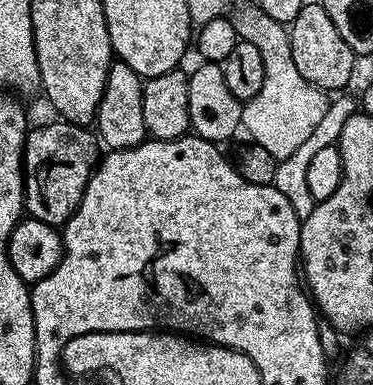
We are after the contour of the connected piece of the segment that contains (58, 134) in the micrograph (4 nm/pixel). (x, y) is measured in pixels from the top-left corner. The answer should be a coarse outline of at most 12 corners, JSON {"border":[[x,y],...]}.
{"border":[[64,119],[25,135],[24,212],[64,226],[98,138]]}

